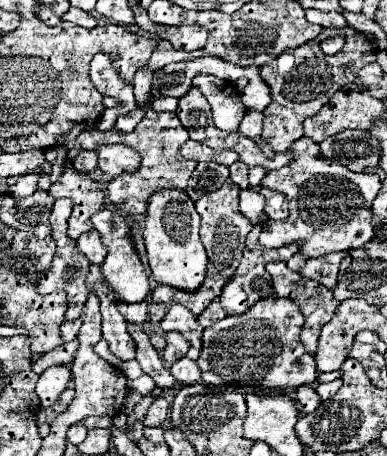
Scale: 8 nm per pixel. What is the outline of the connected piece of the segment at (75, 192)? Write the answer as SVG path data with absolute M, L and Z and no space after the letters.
M70 162L64 164L64 168L70 168L70 170L62 172L60 180L52 184L50 194L54 198L66 196L74 200L74 208L68 218L68 236L76 240L84 232L94 230L94 224L90 222L90 218L94 212L104 208L104 186L92 176L76 172Z

